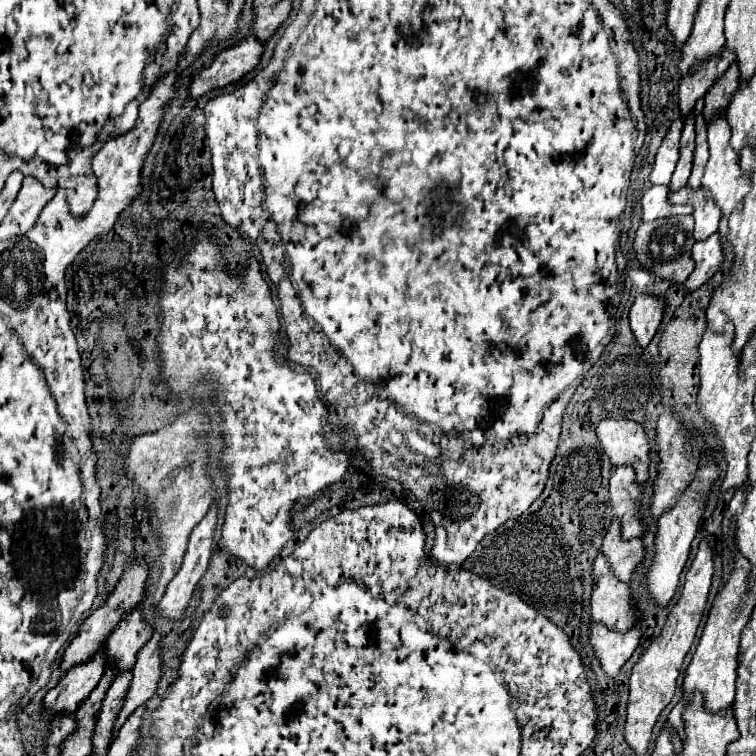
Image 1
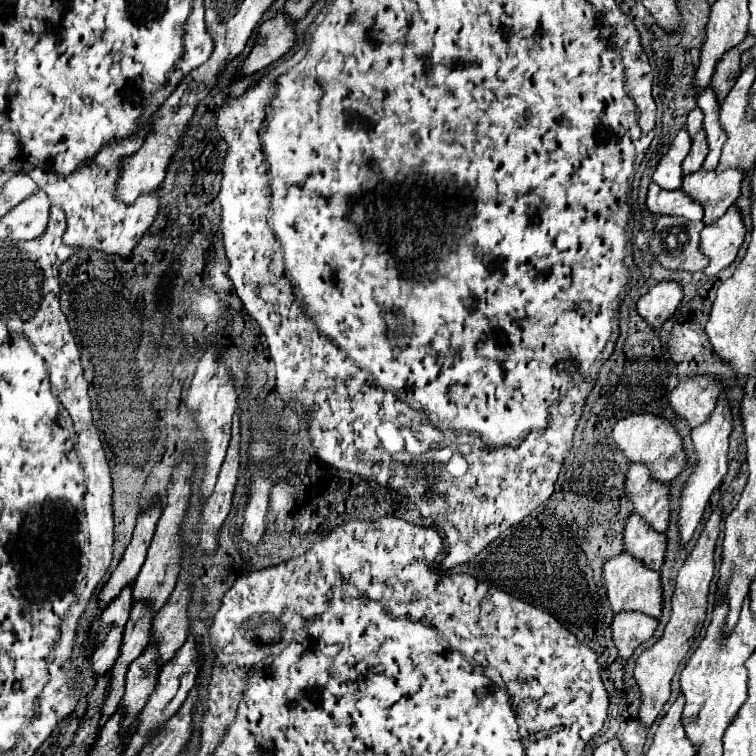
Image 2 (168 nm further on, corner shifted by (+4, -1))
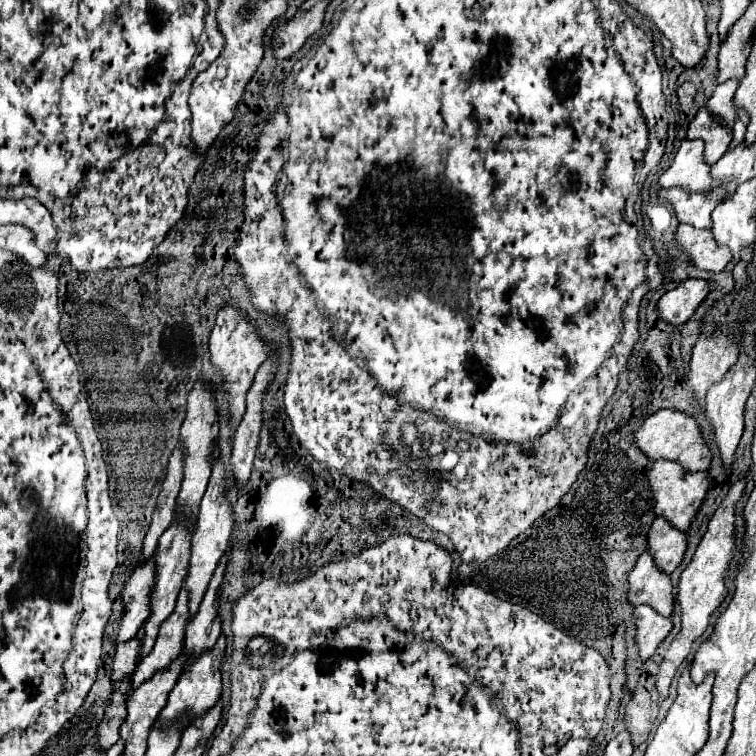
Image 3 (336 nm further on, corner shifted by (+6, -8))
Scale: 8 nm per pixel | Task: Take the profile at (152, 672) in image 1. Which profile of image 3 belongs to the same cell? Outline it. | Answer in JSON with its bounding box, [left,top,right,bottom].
[183,462,233,620]

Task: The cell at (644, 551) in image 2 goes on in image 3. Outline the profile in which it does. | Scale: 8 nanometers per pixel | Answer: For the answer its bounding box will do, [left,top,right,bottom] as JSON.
[647,518,687,574]

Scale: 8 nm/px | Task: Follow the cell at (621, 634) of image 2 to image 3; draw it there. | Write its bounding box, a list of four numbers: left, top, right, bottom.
[633,606,673,660]

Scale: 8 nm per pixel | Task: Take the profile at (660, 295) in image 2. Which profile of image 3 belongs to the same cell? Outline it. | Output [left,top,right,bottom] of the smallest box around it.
[657,280,709,326]

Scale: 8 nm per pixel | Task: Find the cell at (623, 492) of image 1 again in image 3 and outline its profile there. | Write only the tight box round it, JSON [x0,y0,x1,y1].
[647,460,709,530]

